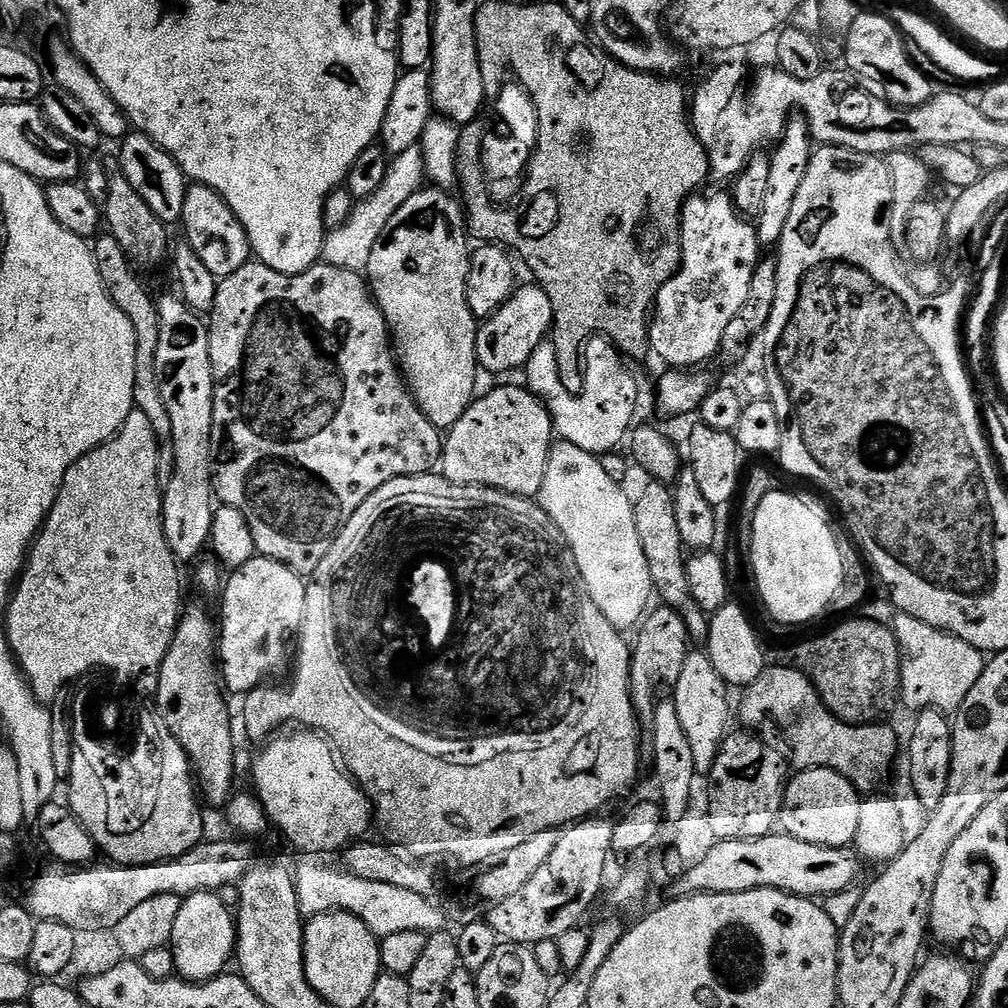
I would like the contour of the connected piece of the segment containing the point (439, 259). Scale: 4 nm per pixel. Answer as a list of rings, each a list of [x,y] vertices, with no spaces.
[[[428,186],[428,187],[425,187],[425,188],[424,188],[424,189],[423,189],[423,190],[421,190],[421,191],[418,191],[418,192],[415,192],[415,194],[414,194],[414,195],[412,195],[412,197],[410,197],[410,198],[409,198],[409,200],[408,200],[408,201],[407,201],[407,202],[406,202],[406,203],[404,203],[404,204],[403,204],[403,205],[402,205],[402,206],[401,206],[401,208],[399,208],[399,210],[397,210],[397,212],[396,212],[396,213],[395,213],[395,214],[394,214],[394,218],[390,218],[390,219],[389,219],[389,220],[388,220],[388,224],[387,224],[387,225],[386,225],[386,227],[384,227],[384,232],[383,232],[383,233],[382,233],[382,235],[380,235],[380,237],[379,237],[379,238],[378,238],[378,242],[374,242],[374,250],[370,250],[370,258],[369,258],[369,262],[368,262],[368,267],[367,267],[367,269],[366,269],[366,283],[367,283],[367,285],[368,285],[368,287],[369,287],[369,289],[370,289],[370,296],[371,296],[371,298],[372,298],[372,300],[373,300],[373,301],[374,301],[374,304],[375,304],[375,306],[376,306],[376,308],[378,308],[378,309],[379,309],[379,311],[380,311],[380,313],[381,313],[381,315],[382,315],[382,316],[383,316],[383,319],[384,319],[384,323],[385,323],[385,324],[386,324],[386,325],[387,325],[387,328],[388,328],[388,330],[389,330],[389,333],[390,333],[390,344],[391,344],[391,347],[392,347],[392,348],[393,348],[393,349],[394,349],[394,359],[395,359],[395,361],[396,361],[396,363],[397,363],[397,365],[398,365],[398,371],[399,371],[399,373],[400,373],[400,375],[401,375],[401,377],[402,377],[402,380],[403,380],[403,382],[404,382],[404,384],[405,384],[405,385],[406,385],[406,388],[407,388],[407,391],[408,391],[408,392],[409,392],[409,393],[410,393],[410,396],[411,396],[411,398],[412,398],[412,400],[413,400],[413,401],[414,401],[414,404],[415,404],[415,406],[416,406],[416,408],[418,408],[418,409],[419,409],[419,411],[420,411],[420,413],[421,413],[421,415],[423,415],[423,416],[425,416],[425,418],[426,418],[426,419],[427,419],[427,420],[428,420],[428,421],[430,421],[430,423],[431,423],[431,424],[433,424],[433,425],[434,425],[434,426],[435,426],[435,427],[436,427],[436,428],[437,428],[437,429],[438,429],[438,430],[447,430],[447,429],[450,429],[450,428],[452,428],[452,427],[453,427],[453,426],[454,426],[454,422],[458,422],[458,418],[462,418],[462,414],[466,414],[466,410],[467,410],[467,409],[468,409],[468,407],[469,407],[469,406],[471,406],[471,404],[472,404],[472,401],[473,401],[473,399],[474,399],[474,397],[475,397],[475,396],[476,396],[476,395],[477,395],[477,392],[476,392],[476,380],[475,380],[475,378],[474,378],[474,377],[472,377],[472,368],[473,368],[473,365],[472,365],[472,364],[471,364],[471,363],[470,363],[470,360],[469,360],[469,364],[470,364],[470,365],[468,365],[468,360],[467,360],[467,358],[466,358],[466,357],[464,357],[464,351],[466,351],[466,350],[467,350],[467,348],[468,348],[468,351],[469,351],[469,348],[470,348],[470,336],[469,336],[469,333],[468,333],[468,336],[467,336],[467,334],[466,334],[466,333],[464,333],[464,316],[465,316],[465,313],[464,313],[464,312],[463,312],[463,311],[462,311],[462,308],[461,308],[461,312],[462,312],[462,313],[460,313],[460,308],[459,308],[459,306],[458,306],[458,305],[456,305],[456,291],[458,291],[458,290],[459,290],[459,288],[460,288],[460,291],[461,291],[461,288],[462,288],[462,281],[463,281],[463,280],[464,280],[464,279],[465,279],[465,276],[466,276],[466,252],[465,252],[465,256],[464,256],[464,240],[463,240],[463,238],[462,238],[462,237],[460,237],[460,235],[461,235],[461,233],[460,233],[460,232],[459,232],[459,231],[457,231],[457,229],[456,229],[456,228],[454,228],[454,227],[453,227],[453,225],[454,225],[454,224],[455,224],[455,223],[456,223],[456,221],[457,221],[457,217],[456,217],[456,209],[457,209],[457,208],[458,208],[458,207],[460,207],[460,204],[459,204],[459,203],[457,203],[457,201],[456,201],[456,200],[455,200],[455,199],[452,199],[452,200],[451,200],[451,198],[452,198],[452,196],[451,196],[451,195],[449,195],[449,193],[448,193],[448,192],[447,192],[447,191],[440,191],[440,190],[439,190],[439,188],[435,188],[435,187],[433,187],[433,186]]]

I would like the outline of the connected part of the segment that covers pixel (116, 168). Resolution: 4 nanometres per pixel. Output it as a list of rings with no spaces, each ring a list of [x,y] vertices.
[[[108,154],[102,160],[102,168],[108,173],[106,182],[106,202],[102,208],[105,225],[109,233],[115,238],[123,252],[128,256],[129,263],[135,267],[152,268],[169,255],[168,232],[164,221],[160,220],[142,198],[138,197],[137,191],[126,181],[125,174],[121,170],[121,162],[115,154]]]

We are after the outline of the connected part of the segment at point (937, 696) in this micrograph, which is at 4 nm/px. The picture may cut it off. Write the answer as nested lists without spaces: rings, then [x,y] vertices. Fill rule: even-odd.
[[[928,625],[924,627],[924,636],[918,636],[917,632],[911,630],[907,633],[897,631],[888,631],[888,640],[892,641],[892,652],[902,652],[902,650],[911,657],[908,664],[904,664],[903,655],[900,654],[896,658],[896,665],[901,667],[900,672],[900,690],[898,693],[899,699],[906,707],[914,710],[913,712],[929,711],[933,708],[935,711],[941,711],[945,714],[955,712],[962,708],[962,702],[965,701],[966,694],[969,693],[970,688],[981,676],[986,663],[985,655],[976,648],[973,648],[968,643],[957,640],[945,633],[939,633],[935,628]]]

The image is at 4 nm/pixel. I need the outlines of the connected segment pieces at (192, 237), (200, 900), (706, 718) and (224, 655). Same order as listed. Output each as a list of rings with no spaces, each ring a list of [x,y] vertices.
[[[193,183],[189,187],[186,198],[184,199],[183,224],[184,232],[188,235],[185,236],[186,242],[194,250],[194,254],[198,254],[198,258],[210,270],[210,274],[214,274],[218,278],[223,278],[234,274],[234,270],[238,270],[243,264],[249,263],[250,249],[248,247],[248,235],[244,227],[238,222],[234,210],[230,210],[227,202],[212,188],[207,188],[205,184],[198,183]]]
[[[204,891],[190,893],[181,899],[170,939],[172,967],[181,980],[205,984],[207,980],[221,975],[233,959],[236,938],[234,916],[218,897],[215,891]]]
[[[692,653],[686,660],[686,670],[677,684],[672,699],[678,719],[681,720],[682,730],[690,742],[691,753],[694,754],[697,777],[706,778],[712,769],[713,762],[724,740],[724,717],[728,714],[725,685],[722,679],[713,671],[707,655]]]
[[[257,558],[246,562],[246,566],[235,569],[223,585],[224,597],[220,600],[220,630],[218,629],[218,649],[216,658],[221,683],[228,691],[244,696],[259,687],[275,666],[283,663],[284,656],[279,648],[280,642],[293,635],[304,622],[304,599],[309,589],[301,577],[273,560]]]

